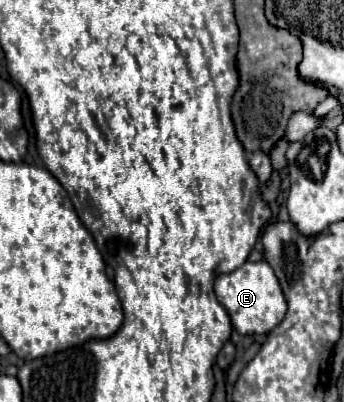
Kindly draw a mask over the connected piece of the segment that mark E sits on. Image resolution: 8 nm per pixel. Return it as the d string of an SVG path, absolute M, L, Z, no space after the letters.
M247 260L237 270L217 276L215 294L217 294L217 300L229 312L231 322L239 334L267 334L283 320L287 312L287 300L283 296L279 280L273 268L265 260L261 262Z

